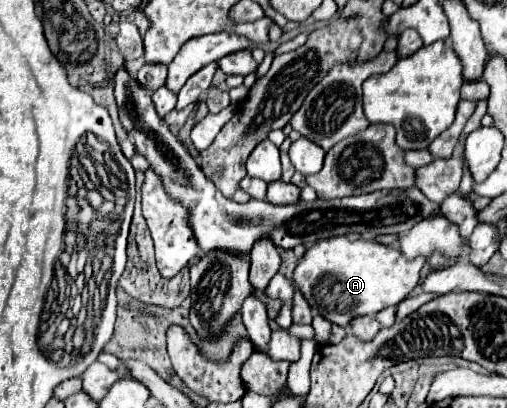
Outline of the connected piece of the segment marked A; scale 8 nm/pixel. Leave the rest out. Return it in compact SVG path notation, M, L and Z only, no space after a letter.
M345 236L325 238L313 244L299 260L293 272L295 288L305 296L313 312L333 324L345 326L351 318L377 314L383 308L397 306L419 284L419 272L425 260L419 256L407 260L399 250L371 240L347 240Z

